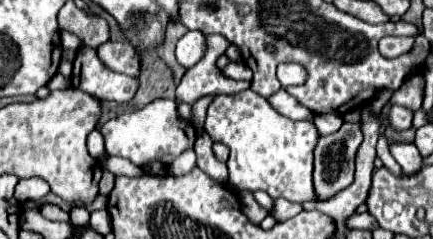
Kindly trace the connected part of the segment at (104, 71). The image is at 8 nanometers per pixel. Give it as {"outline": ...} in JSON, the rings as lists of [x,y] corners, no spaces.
{"outline":[[[81,47],[73,61],[71,83],[75,89],[81,89],[89,95],[97,95],[103,101],[127,103],[137,93],[139,81],[121,73],[111,71],[97,57],[97,51],[91,47]]]}

